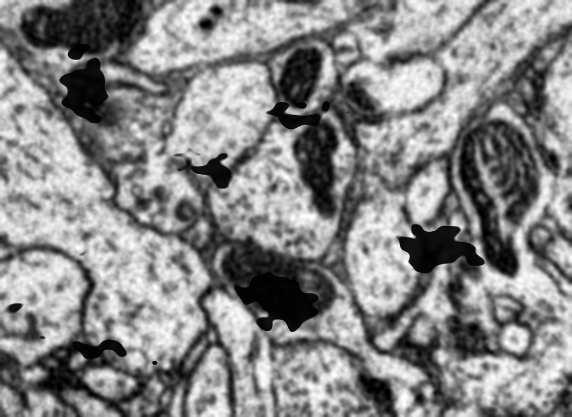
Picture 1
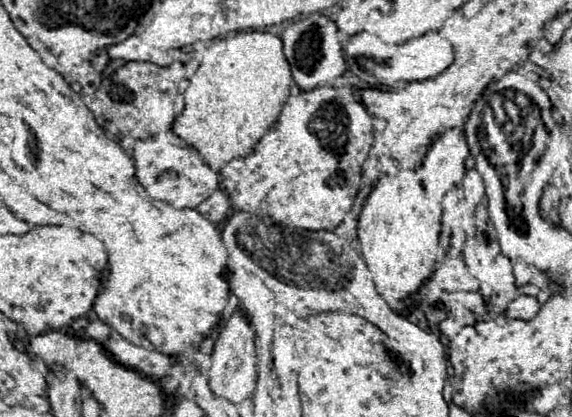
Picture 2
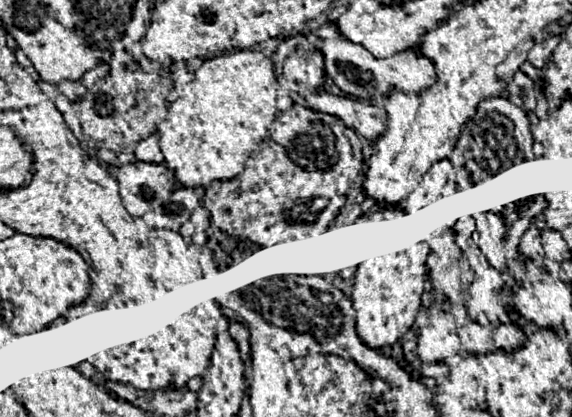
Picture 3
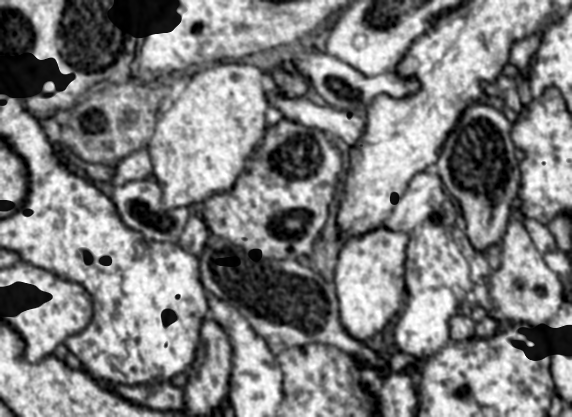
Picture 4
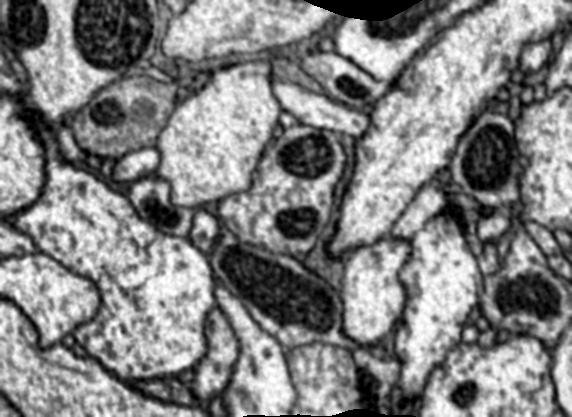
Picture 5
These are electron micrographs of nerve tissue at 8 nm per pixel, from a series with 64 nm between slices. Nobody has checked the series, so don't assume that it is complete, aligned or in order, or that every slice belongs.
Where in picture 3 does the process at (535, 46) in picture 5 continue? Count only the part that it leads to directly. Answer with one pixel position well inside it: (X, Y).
(541, 52)

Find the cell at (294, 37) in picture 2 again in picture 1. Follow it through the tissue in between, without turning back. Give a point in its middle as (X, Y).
(300, 72)

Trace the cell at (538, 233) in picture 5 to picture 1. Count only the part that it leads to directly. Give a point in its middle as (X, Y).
(561, 252)

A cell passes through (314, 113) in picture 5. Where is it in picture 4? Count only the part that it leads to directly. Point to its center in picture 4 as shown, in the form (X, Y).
(349, 126)

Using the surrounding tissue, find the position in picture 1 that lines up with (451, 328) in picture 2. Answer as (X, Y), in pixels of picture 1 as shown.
(436, 358)

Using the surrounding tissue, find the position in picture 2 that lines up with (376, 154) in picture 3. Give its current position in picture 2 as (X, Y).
(387, 128)

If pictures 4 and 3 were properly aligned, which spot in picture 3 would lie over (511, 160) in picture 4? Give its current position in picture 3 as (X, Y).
(521, 155)

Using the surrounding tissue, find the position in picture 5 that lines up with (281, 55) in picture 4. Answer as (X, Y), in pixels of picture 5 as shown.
(297, 53)

